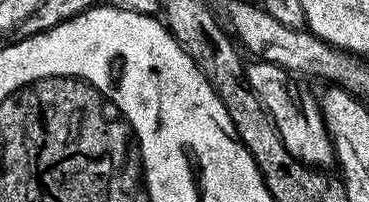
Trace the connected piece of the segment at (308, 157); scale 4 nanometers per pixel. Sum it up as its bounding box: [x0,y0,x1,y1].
[244,59,335,170]

